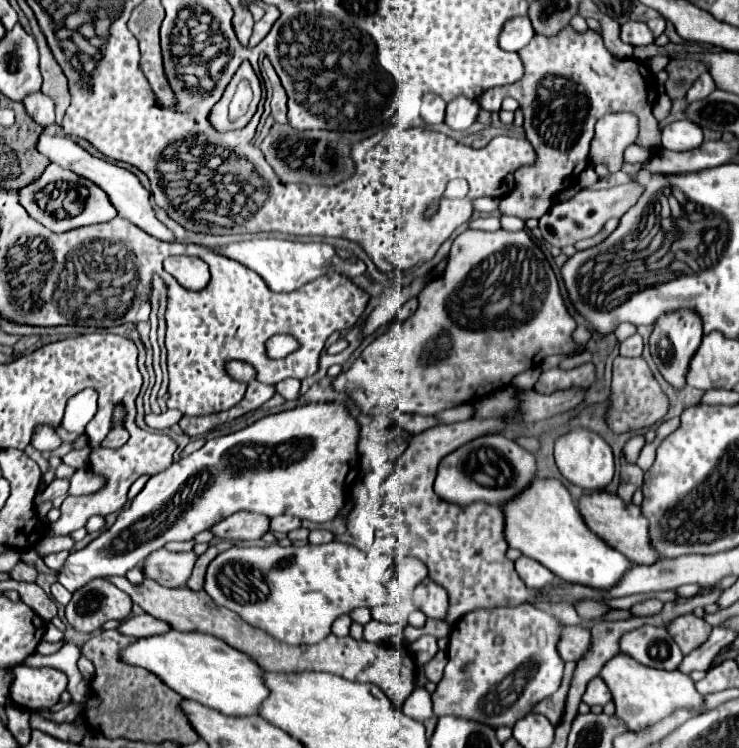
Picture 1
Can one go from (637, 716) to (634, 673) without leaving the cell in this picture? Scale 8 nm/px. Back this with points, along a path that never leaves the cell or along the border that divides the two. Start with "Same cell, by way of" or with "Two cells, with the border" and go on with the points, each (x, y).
Same cell, by way of (637, 695)

